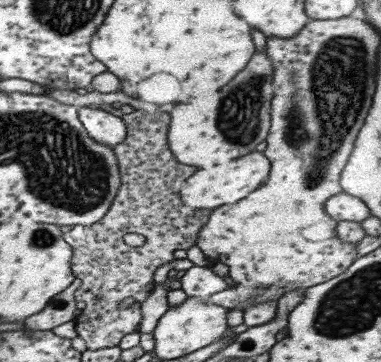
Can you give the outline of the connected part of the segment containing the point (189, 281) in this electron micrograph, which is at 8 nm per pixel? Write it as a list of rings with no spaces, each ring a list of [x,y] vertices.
[[[196,265],[187,269],[184,276],[179,280],[182,284],[180,294],[184,297],[198,296],[203,299],[214,295],[214,293],[220,293],[220,291],[224,291],[231,285],[231,282],[218,276],[210,268]]]

